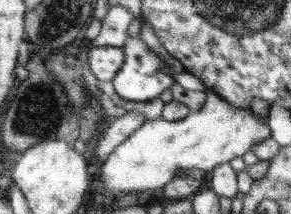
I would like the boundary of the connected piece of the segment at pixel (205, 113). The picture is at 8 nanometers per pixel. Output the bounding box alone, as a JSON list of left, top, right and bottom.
[96,92,271,194]

